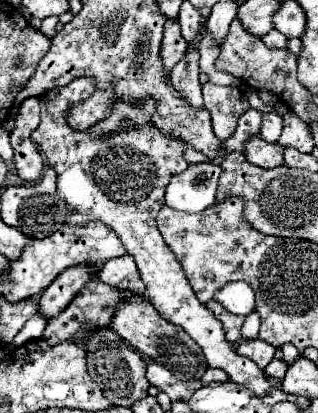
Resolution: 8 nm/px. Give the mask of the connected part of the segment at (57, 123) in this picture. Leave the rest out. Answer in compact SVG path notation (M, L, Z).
M73 80L63 88L55 88L55 92L47 92L41 96L41 124L31 134L31 140L45 154L47 164L57 172L57 194L67 202L67 224L85 224L93 220L101 220L119 236L127 254L131 254L137 262L141 280L147 288L147 300L155 306L155 310L175 326L181 326L205 352L205 358L211 368L221 368L229 374L235 384L241 384L263 396L271 382L253 360L239 356L231 342L227 342L221 322L207 310L187 284L181 264L163 242L155 218L157 212L165 204L165 188L171 176L183 172L189 164L183 158L185 144L179 140L167 140L167 136L159 136L151 124L139 124L133 120L135 116L147 116L151 108L155 108L155 100L147 100L139 110L137 104L115 104L111 116L95 128L87 132L75 132L67 126L65 114L69 104L85 100L95 92L95 84L91 80Z

